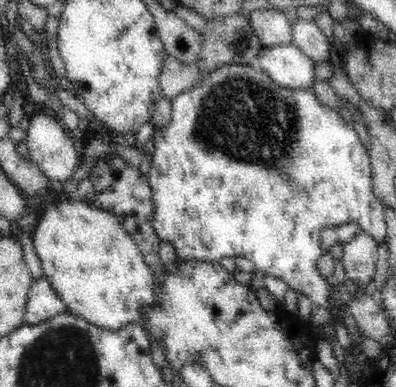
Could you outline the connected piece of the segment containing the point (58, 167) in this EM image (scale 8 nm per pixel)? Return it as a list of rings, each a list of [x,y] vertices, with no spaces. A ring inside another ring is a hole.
[[[48,109],[32,116],[29,121],[30,124],[25,138],[29,150],[28,159],[34,161],[48,178],[60,181],[71,178],[74,170],[79,167],[80,154],[68,133]]]

